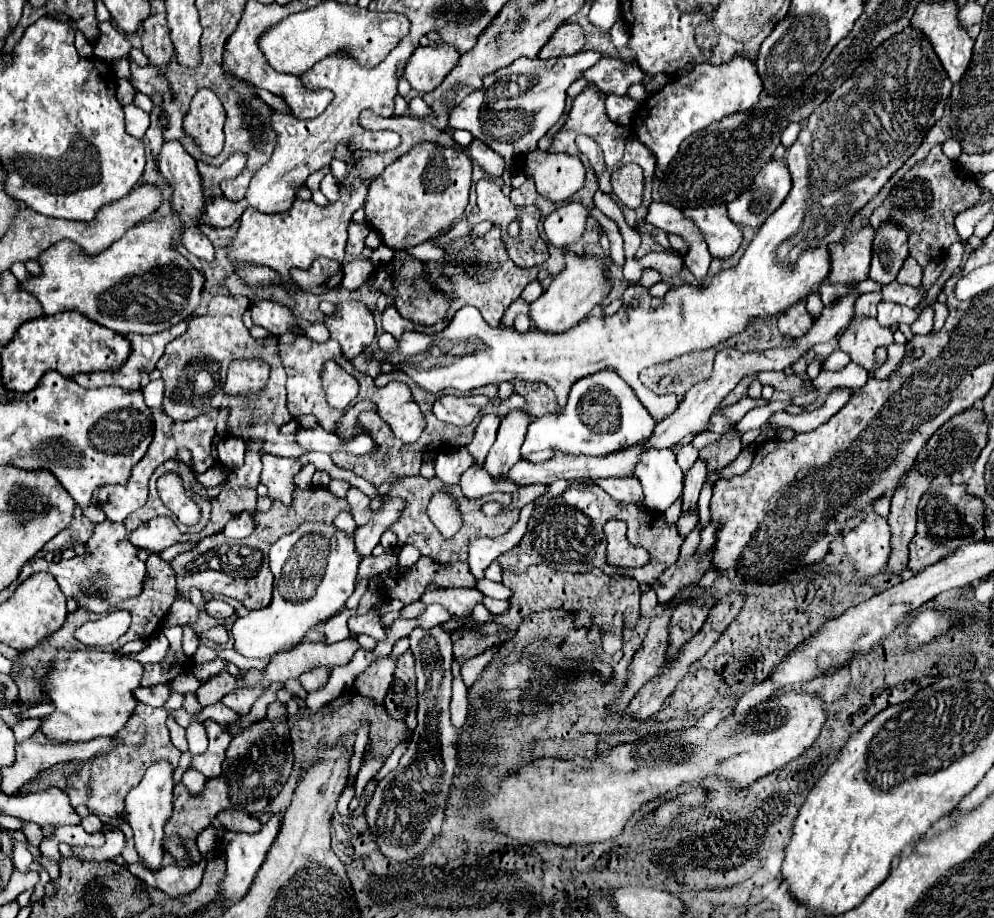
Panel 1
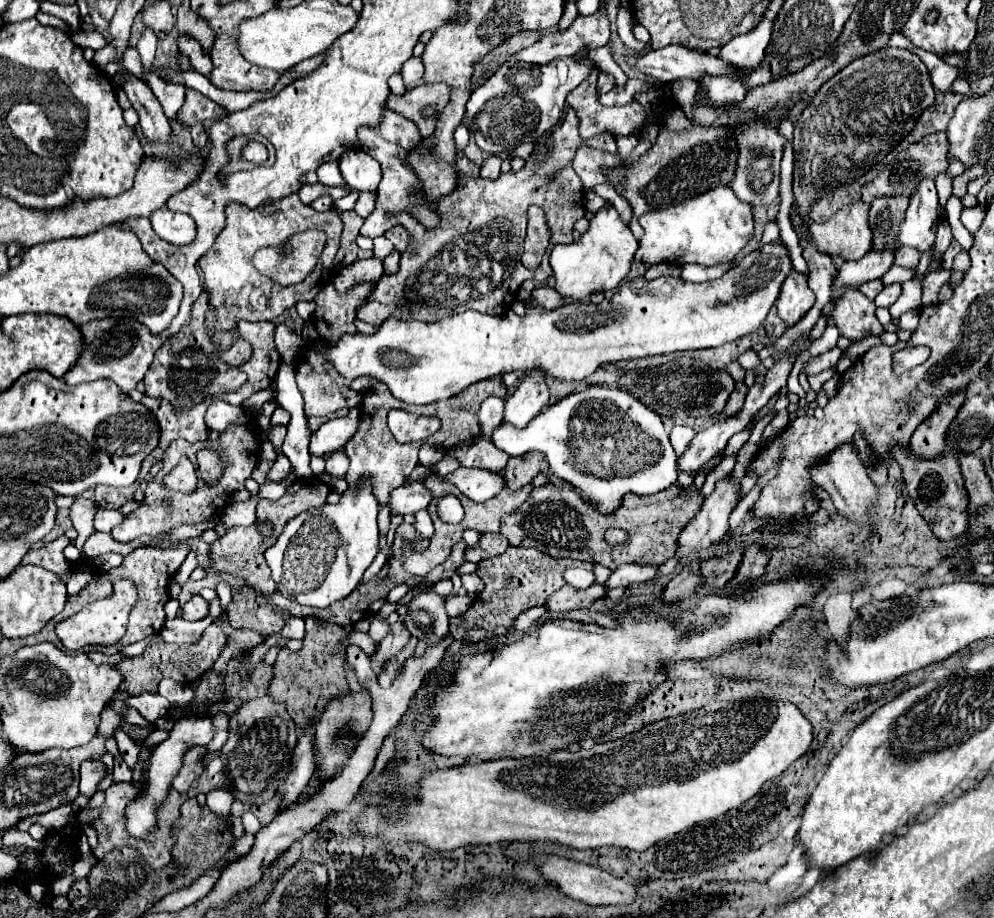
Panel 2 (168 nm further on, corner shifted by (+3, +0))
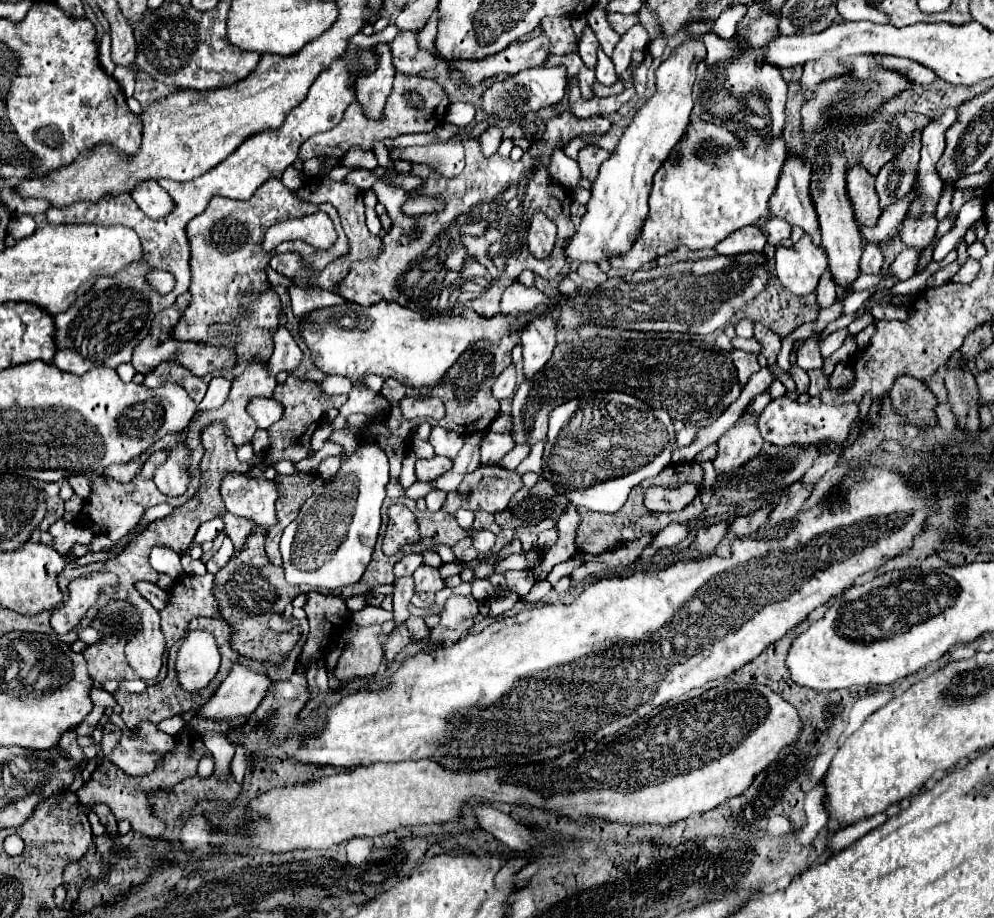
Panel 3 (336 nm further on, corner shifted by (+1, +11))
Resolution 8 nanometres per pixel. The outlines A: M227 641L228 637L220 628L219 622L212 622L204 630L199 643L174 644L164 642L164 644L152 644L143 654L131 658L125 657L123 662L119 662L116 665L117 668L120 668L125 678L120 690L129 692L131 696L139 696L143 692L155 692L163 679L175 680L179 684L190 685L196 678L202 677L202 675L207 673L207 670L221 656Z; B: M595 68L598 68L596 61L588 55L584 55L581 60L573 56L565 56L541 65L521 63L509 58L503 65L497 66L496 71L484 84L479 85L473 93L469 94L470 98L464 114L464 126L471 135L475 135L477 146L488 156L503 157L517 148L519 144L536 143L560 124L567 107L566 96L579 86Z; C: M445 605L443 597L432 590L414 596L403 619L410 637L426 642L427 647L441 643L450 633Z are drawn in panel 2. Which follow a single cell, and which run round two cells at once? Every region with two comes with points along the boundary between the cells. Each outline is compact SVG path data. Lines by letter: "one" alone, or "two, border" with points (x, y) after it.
A: one
B: one
C: one

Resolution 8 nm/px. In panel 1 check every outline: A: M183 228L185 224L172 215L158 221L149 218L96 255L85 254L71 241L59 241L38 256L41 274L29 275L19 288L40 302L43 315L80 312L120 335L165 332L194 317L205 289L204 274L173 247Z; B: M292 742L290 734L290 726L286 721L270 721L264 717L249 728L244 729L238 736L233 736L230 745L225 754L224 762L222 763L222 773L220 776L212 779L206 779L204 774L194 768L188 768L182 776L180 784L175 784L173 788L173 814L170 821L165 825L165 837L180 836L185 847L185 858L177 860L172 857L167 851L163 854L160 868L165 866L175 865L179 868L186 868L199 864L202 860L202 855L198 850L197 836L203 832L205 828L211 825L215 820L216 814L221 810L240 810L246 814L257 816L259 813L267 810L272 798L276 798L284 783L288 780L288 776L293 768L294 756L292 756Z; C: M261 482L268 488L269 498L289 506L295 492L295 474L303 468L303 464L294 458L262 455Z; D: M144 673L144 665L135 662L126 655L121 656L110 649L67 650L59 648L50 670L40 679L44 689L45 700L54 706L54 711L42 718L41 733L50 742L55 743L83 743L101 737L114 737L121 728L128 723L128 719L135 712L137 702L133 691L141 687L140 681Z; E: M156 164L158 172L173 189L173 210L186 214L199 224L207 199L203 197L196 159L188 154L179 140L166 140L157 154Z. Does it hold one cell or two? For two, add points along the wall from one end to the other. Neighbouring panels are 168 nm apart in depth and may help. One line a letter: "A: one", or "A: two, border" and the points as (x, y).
A: one
B: two, border (207, 779), (198, 794), (192, 794), (180, 783)
C: one
D: one
E: one

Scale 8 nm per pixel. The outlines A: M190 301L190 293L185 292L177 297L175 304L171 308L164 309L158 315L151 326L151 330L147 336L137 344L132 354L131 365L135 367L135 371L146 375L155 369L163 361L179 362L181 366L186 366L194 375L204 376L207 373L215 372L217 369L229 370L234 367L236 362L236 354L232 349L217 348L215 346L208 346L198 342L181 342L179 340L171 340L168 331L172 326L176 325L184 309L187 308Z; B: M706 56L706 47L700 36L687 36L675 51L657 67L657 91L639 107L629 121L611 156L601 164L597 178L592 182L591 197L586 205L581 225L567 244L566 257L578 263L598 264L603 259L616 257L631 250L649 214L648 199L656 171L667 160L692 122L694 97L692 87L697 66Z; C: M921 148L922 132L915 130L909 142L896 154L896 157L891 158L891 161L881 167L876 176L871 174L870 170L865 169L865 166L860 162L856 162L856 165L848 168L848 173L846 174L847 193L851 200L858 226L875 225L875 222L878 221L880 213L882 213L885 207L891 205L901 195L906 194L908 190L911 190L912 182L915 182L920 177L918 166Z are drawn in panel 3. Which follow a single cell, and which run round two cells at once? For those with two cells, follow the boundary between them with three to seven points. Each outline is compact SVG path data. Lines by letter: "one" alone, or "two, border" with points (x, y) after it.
A: one
B: one
C: two, border (876, 176), (874, 188), (881, 210)

